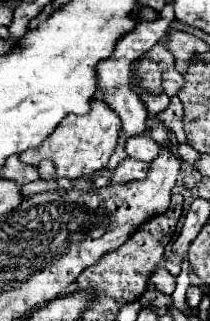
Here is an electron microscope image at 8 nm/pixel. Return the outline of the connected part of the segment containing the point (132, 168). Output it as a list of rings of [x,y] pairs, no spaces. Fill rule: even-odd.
[[[128,157],[128,159],[124,159],[124,161],[114,169],[114,177],[112,177],[112,183],[110,183],[110,185],[134,181],[134,179],[144,179],[146,173],[148,173],[148,167],[150,167],[148,163],[136,161],[136,159]]]

